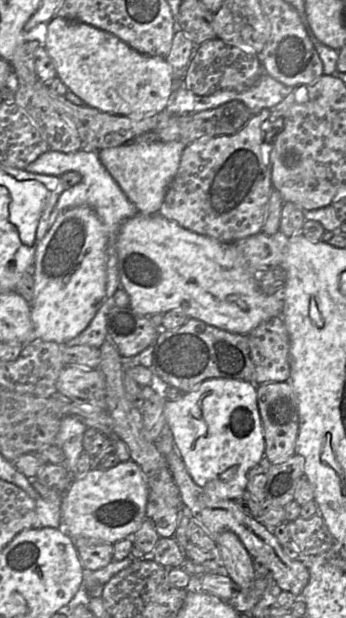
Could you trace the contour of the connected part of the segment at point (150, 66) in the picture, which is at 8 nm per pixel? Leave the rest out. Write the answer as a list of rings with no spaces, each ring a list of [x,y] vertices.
[[[54,16],[47,27],[44,48],[53,61],[57,77],[87,106],[122,116],[149,116],[163,112],[176,90],[171,66],[165,58],[151,57],[132,49],[117,36],[92,25]]]

